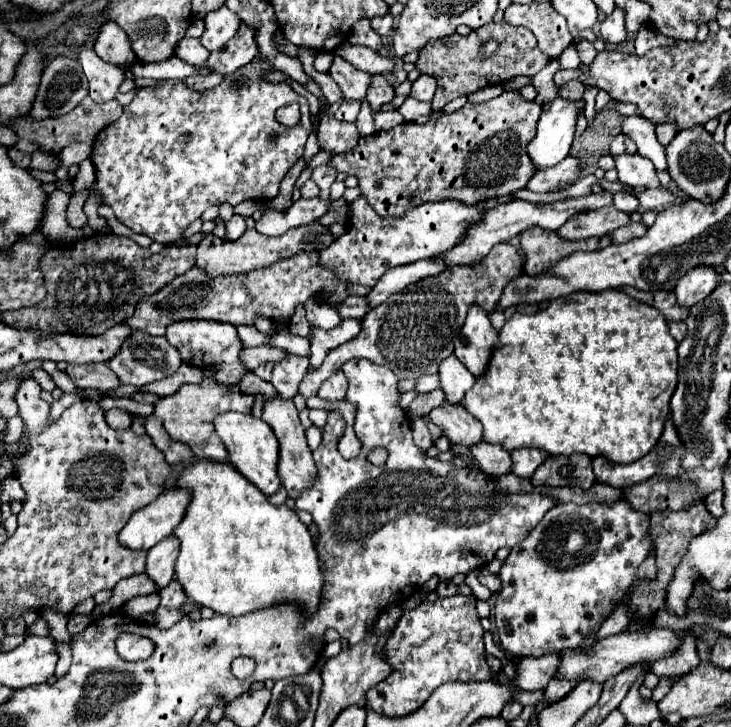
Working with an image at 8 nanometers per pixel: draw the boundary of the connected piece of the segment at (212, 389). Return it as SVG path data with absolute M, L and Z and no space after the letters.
M204 378L200 384L184 384L184 388L180 388L180 392L176 392L176 396L162 396L154 402L154 418L160 418L164 422L166 432L170 434L172 440L184 442L192 448L192 452L196 454L196 458L206 458L206 460L220 460L224 462L228 458L228 452L222 444L222 440L218 438L212 420L220 414L220 412L228 412L228 410L236 410L236 412L250 412L250 406L254 402L252 394L244 394L236 388L228 388L226 384L218 384L214 378Z

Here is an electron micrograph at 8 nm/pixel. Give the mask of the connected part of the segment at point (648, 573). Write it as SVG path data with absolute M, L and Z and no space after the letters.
M654 552L644 560L644 564L638 568L638 574L636 574L636 580L634 580L634 584L638 582L638 580L642 580L642 578L654 578L654 574L656 574L656 564L654 564Z

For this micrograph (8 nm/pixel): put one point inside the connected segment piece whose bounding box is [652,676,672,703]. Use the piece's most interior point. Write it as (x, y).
(665, 684)

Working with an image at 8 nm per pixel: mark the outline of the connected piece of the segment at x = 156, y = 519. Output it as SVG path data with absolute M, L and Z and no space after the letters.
M168 488L154 502L132 514L120 532L120 542L132 550L150 550L174 532L184 518L184 508L192 500L184 488Z

